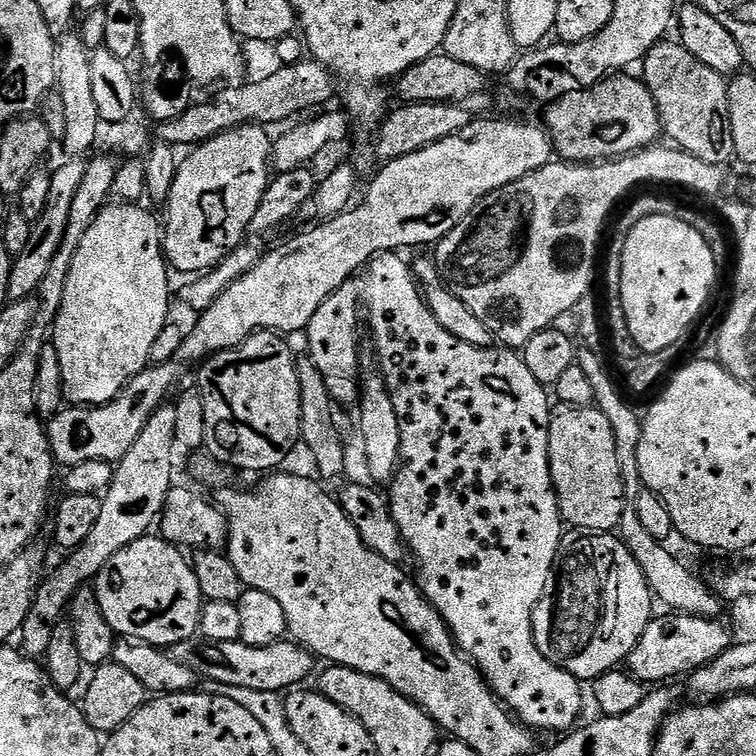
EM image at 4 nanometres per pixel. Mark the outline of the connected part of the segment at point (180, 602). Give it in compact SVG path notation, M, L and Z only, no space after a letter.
M147 534L118 550L102 566L94 579L94 591L98 598L98 606L102 606L102 614L106 622L110 622L113 633L142 638L142 642L150 642L156 648L165 650L179 646L199 633L200 615L206 601L189 557L184 557L180 552L184 553L172 542L156 534Z

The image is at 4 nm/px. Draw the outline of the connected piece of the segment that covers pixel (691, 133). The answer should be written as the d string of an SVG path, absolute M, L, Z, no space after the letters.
M661 42L656 44L650 51L644 55L642 61L642 69L644 68L644 73L642 73L642 79L645 86L650 90L650 94L654 98L654 102L658 106L658 114L660 115L660 125L662 127L662 132L665 137L669 136L671 143L675 147L689 152L694 158L698 158L702 162L707 164L718 164L721 166L727 165L727 160L730 161L735 157L736 151L734 150L734 134L732 133L732 127L730 126L730 102L728 101L728 80L725 77L718 75L714 70L710 70L710 66L706 66L706 62L698 62L698 58L694 58L694 54L690 54L690 50L686 50L684 45L679 42L673 42L673 44L668 44L669 42Z

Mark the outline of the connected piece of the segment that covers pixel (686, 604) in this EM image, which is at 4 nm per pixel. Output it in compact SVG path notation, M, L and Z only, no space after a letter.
M581 347L577 351L576 362L582 366L586 373L586 378L590 381L590 386L594 389L594 402L600 412L606 415L610 422L611 429L614 430L615 449L618 450L619 470L623 478L624 510L623 518L620 520L619 535L624 544L634 554L635 560L644 572L648 584L651 585L655 597L660 599L669 607L671 611L680 611L692 615L710 617L715 619L722 613L723 601L711 589L711 585L704 579L700 580L690 569L686 568L666 547L665 543L654 538L643 527L643 523L638 517L638 494L643 490L641 482L641 472L638 470L638 443L641 441L641 426L643 419L620 394L613 378L606 370L601 355L590 349Z

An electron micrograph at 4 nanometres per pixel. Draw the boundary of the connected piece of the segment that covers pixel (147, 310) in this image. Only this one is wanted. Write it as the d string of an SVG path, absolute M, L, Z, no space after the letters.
M112 202L101 208L90 230L82 234L66 278L66 294L50 332L50 343L58 350L62 366L64 399L72 406L95 406L110 402L141 370L149 367L154 341L170 323L168 316L168 272L164 258L162 228L136 202Z

